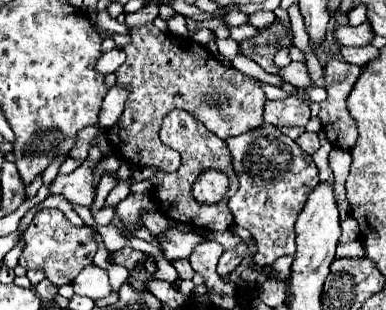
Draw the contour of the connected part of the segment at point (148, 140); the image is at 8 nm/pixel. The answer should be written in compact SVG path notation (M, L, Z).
M146 24L142 28L132 28L130 30L130 44L126 44L122 50L126 52L126 62L116 70L116 82L118 86L128 90L128 98L126 98L126 108L122 112L122 116L118 118L118 122L106 130L108 142L112 146L112 152L116 156L120 156L122 160L126 160L128 164L132 164L134 168L148 168L154 166L160 172L175 172L180 166L180 154L168 146L162 144L162 140L158 138L158 130L162 124L162 118L174 110L174 108L182 108L188 114L192 114L194 118L198 118L200 122L206 124L206 128L210 132L214 132L218 138L226 140L230 136L238 136L244 134L246 130L258 128L264 124L262 118L262 106L266 102L264 90L260 88L258 80L244 76L242 72L234 70L234 68L226 68L222 66L202 44L196 44L192 38L182 38L174 36L174 34L164 34L160 32L154 24Z

